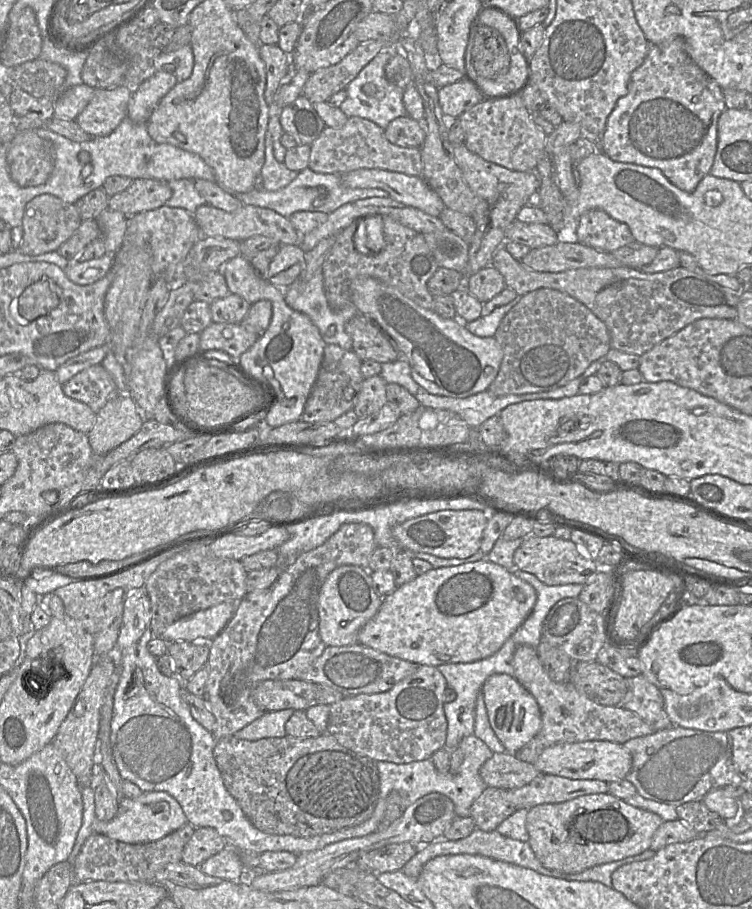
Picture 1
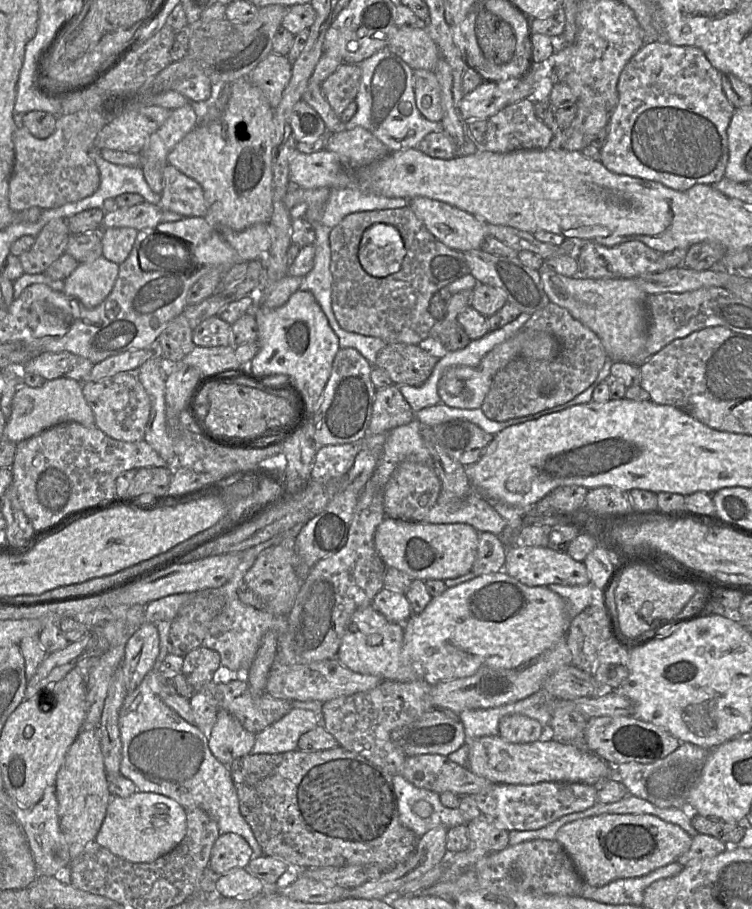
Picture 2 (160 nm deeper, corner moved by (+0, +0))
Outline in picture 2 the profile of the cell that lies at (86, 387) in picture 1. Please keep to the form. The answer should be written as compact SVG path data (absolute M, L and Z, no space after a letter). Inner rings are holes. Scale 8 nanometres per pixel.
M137 372L118 373L100 381L84 382L82 391L95 415L95 426L98 429L120 441L136 442L145 439L151 402L137 377Z

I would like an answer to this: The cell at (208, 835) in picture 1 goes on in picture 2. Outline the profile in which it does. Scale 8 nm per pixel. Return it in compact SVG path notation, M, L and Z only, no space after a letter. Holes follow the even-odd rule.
M221 833L213 845L208 867L222 875L233 868L246 868L253 857L252 848L242 836Z

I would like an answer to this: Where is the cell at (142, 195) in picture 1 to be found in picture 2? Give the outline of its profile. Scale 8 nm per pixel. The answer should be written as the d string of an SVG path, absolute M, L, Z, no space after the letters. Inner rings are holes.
M146 200L130 207L117 207L105 213L102 228L129 227L137 231L153 228L162 222L162 212L158 205Z

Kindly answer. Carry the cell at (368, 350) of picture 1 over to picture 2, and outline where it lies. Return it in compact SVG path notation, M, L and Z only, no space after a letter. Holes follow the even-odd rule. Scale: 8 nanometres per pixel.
M386 343L372 367L384 370L394 385L418 387L430 377L438 361L418 345Z

